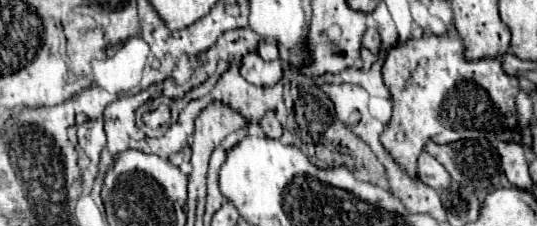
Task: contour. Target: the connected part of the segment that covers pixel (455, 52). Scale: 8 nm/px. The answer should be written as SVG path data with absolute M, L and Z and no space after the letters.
M429 35L429 37L411 37L409 41L405 43L397 43L393 47L387 49L387 55L385 55L385 61L383 61L383 83L385 87L391 91L391 101L393 101L393 117L387 125L387 129L381 133L381 143L383 147L393 155L393 159L397 159L397 163L401 163L401 167L405 167L409 171L409 175L417 175L417 157L419 153L423 151L425 143L427 141L435 141L435 143L453 143L453 141L459 141L459 139L487 139L487 141L507 141L507 143L513 143L513 135L519 133L521 135L521 127L519 127L519 117L517 117L517 107L515 107L515 97L519 93L519 79L517 77L511 77L503 71L501 67L501 61L495 59L495 57L485 57L485 59L475 59L475 61L469 61L465 59L465 47L463 47L463 41L461 37L457 35Z

